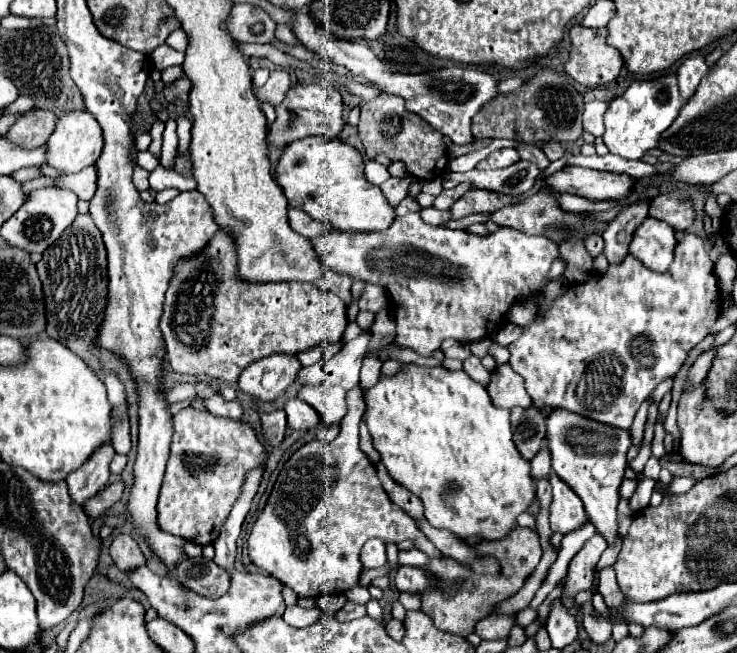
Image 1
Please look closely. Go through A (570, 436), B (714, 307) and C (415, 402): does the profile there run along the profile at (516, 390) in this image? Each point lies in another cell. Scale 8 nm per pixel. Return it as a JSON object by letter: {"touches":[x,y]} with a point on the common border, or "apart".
{"A":"apart","B":{"touches":[524,382]},"C":{"touches":[492,401]}}

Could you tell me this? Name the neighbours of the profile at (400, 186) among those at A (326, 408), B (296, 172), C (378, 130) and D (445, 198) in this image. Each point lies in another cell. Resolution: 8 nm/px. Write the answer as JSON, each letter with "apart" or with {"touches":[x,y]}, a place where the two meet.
{"A":"apart","B":{"touches":[386,197]},"C":{"touches":[414,177]},"D":"apart"}

